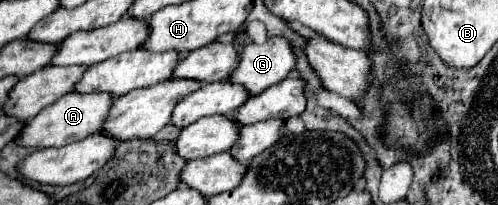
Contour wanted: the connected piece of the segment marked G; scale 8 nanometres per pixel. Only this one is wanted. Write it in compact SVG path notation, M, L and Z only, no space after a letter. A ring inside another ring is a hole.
M270 38L264 44L244 44L238 52L238 66L228 82L244 86L250 96L260 94L268 86L282 82L294 68L294 54L286 38Z

